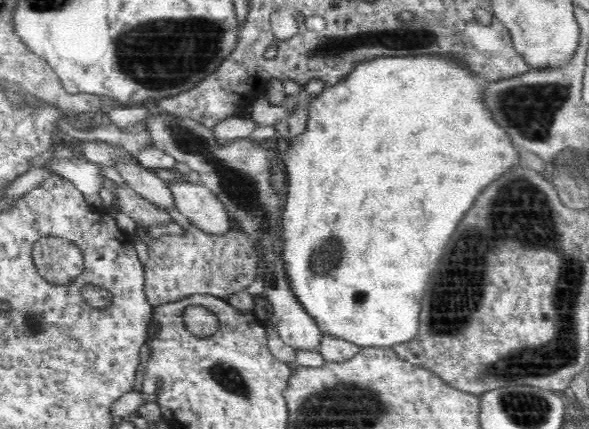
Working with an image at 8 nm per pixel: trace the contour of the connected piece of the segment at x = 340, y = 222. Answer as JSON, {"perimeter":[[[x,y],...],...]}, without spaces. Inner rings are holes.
{"perimeter":[[[381,58],[370,61],[360,65],[344,82],[336,86],[327,85],[320,95],[312,97],[304,131],[293,135],[288,145],[282,144],[279,164],[286,173],[287,185],[280,211],[280,247],[277,256],[289,293],[325,337],[345,341],[357,348],[391,348],[418,335],[422,295],[430,281],[430,273],[438,267],[458,221],[490,181],[495,180],[505,169],[520,163],[516,147],[481,106],[480,84],[451,61],[438,58]]]}

